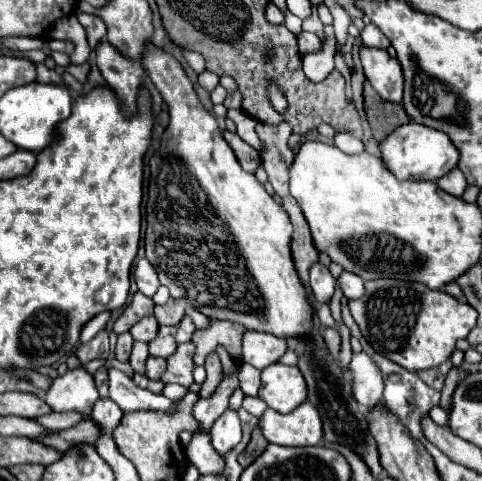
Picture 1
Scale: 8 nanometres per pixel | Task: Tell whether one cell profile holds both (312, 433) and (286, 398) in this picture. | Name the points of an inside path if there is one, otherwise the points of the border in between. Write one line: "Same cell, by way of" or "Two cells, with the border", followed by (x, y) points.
Two cells, with the border (267, 407), (285, 414), (295, 410), (307, 401)

